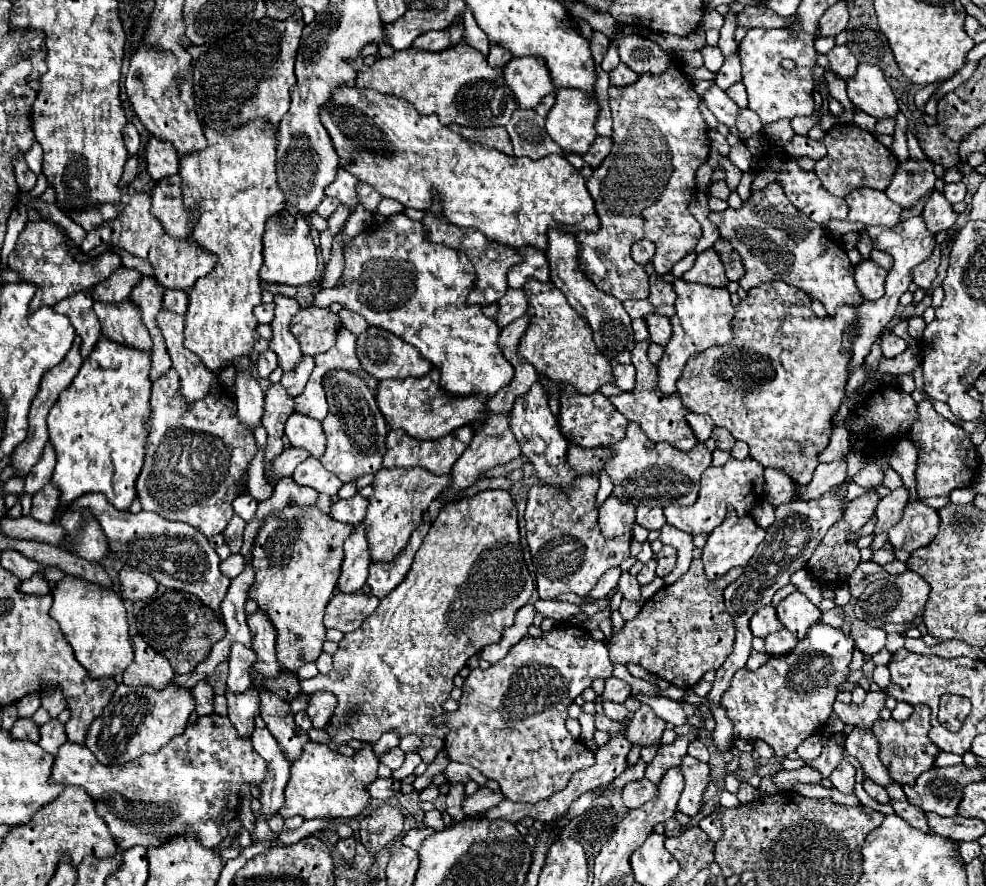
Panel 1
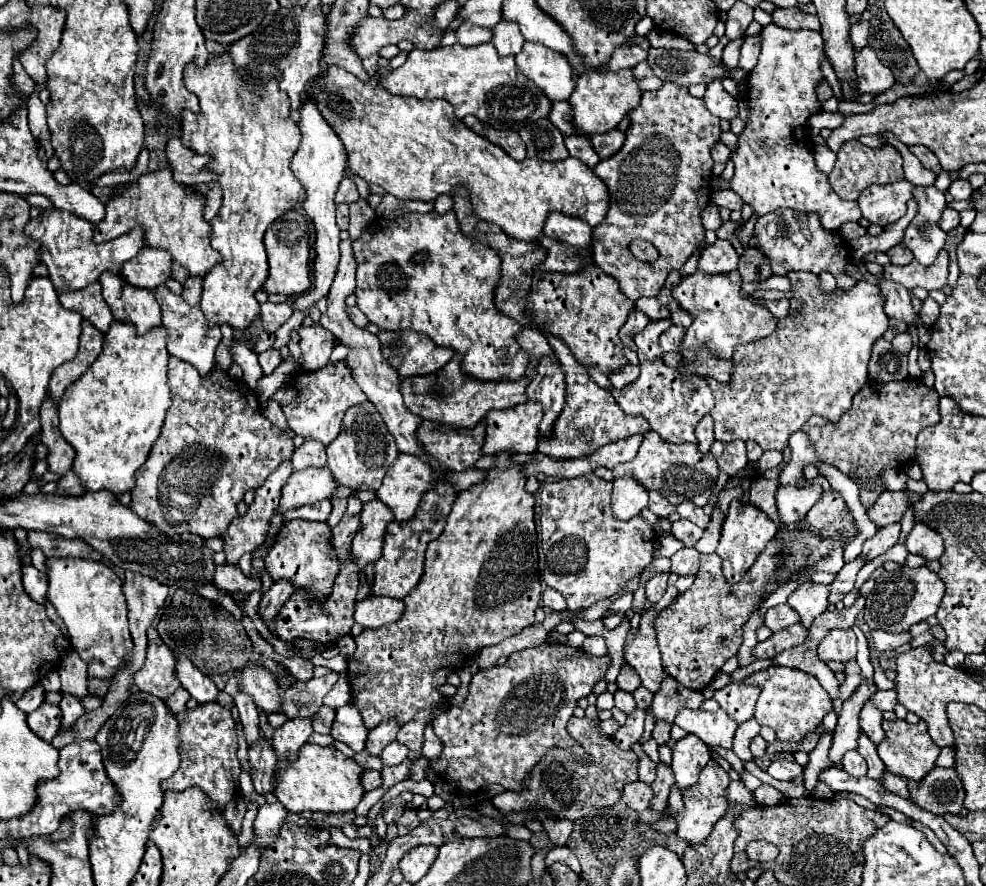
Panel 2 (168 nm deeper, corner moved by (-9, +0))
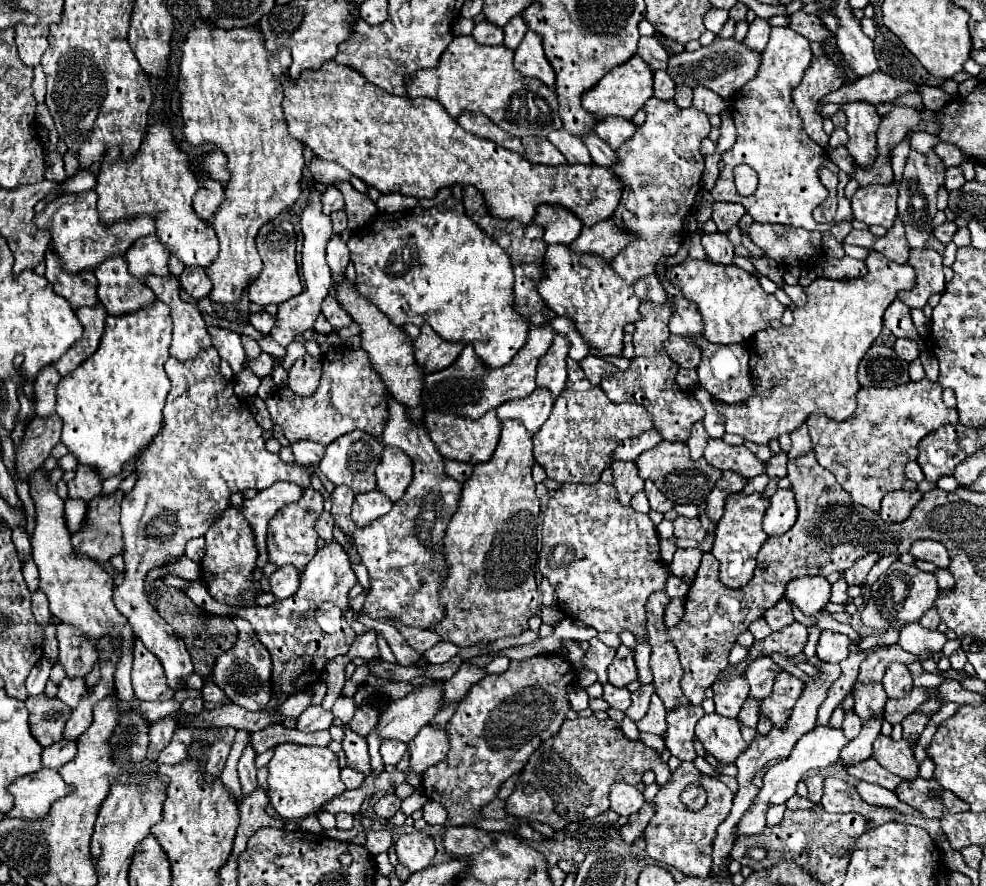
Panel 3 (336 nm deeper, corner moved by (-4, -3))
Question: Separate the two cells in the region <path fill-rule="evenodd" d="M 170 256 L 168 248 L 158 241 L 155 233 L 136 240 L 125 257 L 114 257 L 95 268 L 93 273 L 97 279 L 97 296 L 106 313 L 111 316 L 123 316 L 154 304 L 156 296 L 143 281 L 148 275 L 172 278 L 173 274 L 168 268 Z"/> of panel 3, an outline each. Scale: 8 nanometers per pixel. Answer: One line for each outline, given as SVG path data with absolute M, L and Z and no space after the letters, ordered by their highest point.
M156 233L150 234L136 240L126 252L128 273L141 281L146 280L148 275L172 278L168 268L170 256L168 248L158 241Z
M114 257L95 270L99 303L111 316L123 316L151 306L156 296L146 283L128 273L125 257Z

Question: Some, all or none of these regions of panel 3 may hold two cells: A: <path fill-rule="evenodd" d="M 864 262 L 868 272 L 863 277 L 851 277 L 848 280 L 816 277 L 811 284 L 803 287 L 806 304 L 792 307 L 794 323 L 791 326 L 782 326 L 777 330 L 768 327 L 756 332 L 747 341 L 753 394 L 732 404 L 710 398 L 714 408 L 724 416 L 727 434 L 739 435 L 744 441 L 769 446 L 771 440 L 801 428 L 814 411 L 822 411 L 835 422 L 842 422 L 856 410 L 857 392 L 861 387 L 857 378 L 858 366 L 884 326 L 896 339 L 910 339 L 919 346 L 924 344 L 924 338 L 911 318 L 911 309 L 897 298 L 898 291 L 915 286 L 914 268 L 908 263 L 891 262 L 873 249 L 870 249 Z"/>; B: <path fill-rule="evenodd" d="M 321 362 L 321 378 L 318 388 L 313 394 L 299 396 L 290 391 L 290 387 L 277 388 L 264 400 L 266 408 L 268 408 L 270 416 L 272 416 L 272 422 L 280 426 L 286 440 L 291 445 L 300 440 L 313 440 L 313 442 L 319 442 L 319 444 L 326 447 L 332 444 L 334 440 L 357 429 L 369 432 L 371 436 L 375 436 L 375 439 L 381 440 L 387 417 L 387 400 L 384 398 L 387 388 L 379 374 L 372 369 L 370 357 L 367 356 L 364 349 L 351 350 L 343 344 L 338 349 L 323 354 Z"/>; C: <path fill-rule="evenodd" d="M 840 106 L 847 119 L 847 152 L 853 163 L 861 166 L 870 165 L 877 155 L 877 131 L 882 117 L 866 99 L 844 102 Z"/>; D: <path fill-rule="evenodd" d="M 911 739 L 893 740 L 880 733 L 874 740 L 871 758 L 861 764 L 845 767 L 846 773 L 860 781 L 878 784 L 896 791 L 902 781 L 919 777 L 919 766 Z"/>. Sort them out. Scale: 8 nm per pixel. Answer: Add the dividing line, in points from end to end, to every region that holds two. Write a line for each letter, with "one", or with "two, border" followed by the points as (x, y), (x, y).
A: two, border (896, 298), (883, 312), (883, 326)
B: one
C: one
D: two, border (871, 758), (887, 769), (903, 780)

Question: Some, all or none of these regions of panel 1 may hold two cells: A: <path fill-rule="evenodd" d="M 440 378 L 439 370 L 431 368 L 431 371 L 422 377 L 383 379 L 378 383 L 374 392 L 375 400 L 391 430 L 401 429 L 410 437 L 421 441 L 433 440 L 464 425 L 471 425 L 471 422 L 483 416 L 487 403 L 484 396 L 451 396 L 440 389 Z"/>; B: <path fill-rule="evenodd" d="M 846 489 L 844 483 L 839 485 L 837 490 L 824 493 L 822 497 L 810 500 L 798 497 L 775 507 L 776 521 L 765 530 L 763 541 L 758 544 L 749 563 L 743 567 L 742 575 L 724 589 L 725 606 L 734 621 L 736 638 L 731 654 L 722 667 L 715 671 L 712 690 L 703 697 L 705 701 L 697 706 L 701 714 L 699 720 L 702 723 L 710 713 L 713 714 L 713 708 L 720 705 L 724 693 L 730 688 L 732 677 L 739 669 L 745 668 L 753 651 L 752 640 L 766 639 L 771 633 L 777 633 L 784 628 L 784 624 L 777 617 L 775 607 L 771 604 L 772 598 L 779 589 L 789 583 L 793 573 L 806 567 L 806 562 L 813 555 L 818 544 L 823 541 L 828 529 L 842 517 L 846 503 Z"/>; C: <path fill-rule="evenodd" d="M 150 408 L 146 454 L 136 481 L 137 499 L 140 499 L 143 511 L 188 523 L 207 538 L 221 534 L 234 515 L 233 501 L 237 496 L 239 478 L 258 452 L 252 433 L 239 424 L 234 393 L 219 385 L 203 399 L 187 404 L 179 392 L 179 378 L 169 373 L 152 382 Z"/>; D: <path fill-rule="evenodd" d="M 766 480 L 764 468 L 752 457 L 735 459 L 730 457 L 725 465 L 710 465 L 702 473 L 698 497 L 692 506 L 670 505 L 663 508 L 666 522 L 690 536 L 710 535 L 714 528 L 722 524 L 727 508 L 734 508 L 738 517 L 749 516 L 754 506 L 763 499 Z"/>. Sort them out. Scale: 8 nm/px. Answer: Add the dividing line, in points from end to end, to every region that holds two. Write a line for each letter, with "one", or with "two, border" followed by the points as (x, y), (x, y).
A: one
B: two, border (771, 604), (762, 606), (749, 619), (749, 630), (755, 637)
C: one
D: one

